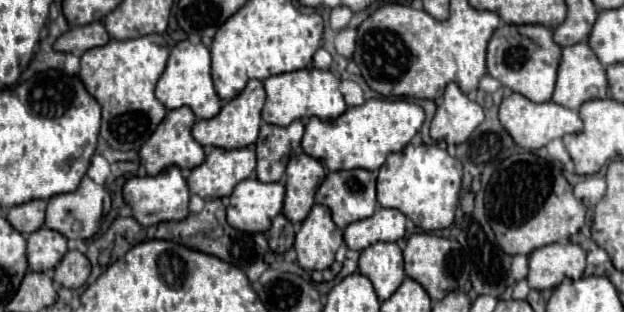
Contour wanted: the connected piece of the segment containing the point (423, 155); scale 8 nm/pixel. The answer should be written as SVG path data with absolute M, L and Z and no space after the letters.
M406 145L400 153L390 153L378 173L378 203L382 207L400 209L414 225L424 231L450 227L458 207L458 191L462 185L462 163L450 157L438 145Z

